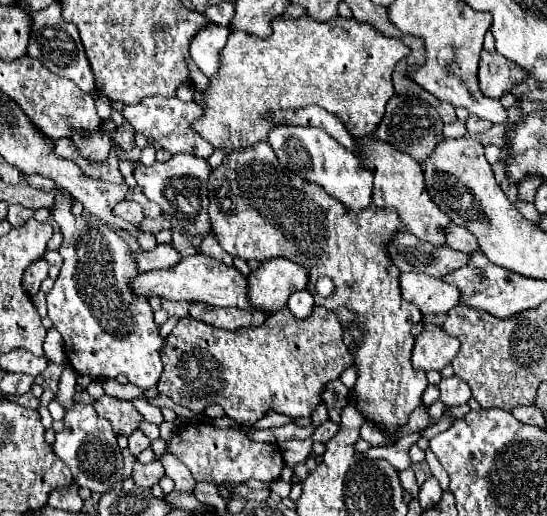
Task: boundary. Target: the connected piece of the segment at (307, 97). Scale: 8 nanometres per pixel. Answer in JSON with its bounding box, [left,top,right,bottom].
[193,16,409,154]

